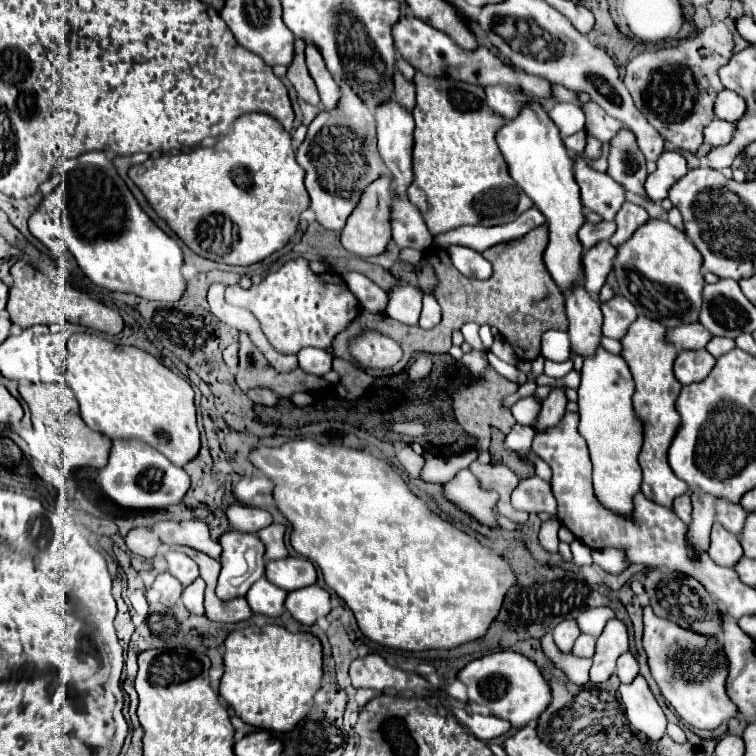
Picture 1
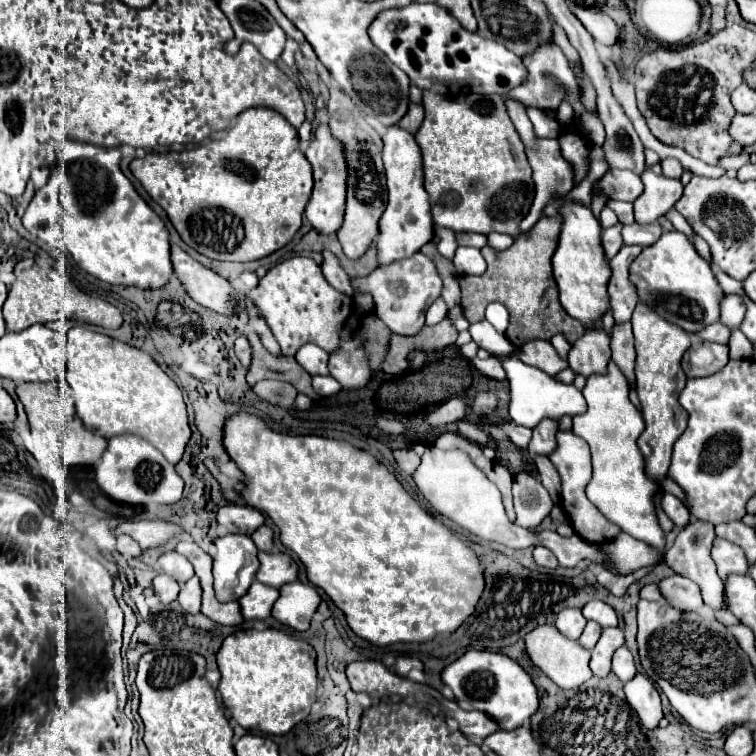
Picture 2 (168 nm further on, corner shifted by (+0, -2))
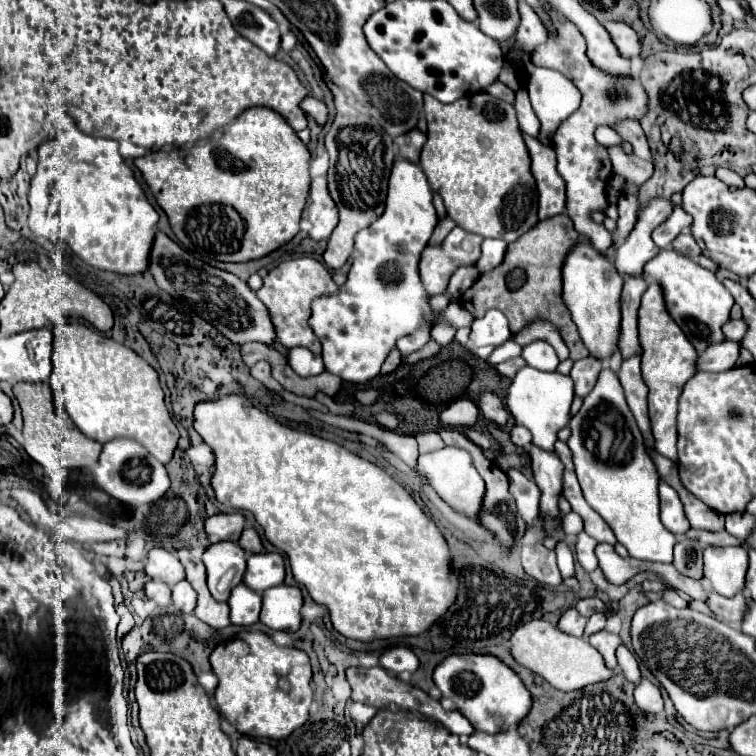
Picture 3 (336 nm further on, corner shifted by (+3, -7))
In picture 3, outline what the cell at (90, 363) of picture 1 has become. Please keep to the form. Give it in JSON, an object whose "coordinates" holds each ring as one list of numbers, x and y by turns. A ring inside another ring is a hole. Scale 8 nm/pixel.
{"coordinates":[[61,324,55,328,51,386,63,394,67,414,73,418,73,422,85,436,101,444,113,438,131,438,143,444,149,450,149,454,153,454,161,464,167,464,173,458,173,450,177,448,177,440,179,440,179,430,165,406,165,392,159,384,159,376,131,348,83,324]]}

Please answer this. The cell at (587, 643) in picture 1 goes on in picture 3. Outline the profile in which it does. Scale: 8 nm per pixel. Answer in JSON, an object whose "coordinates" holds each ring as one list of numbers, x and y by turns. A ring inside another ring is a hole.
{"coordinates":[[593,614,589,620,587,620,587,628,585,628,585,634,583,634,583,638,589,638,591,634,595,634,595,632,599,632,599,630,603,630,605,628,605,614]]}

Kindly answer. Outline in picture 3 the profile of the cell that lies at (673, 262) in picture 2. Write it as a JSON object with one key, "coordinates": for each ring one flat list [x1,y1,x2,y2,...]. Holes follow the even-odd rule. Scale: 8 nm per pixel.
{"coordinates":[[661,250,653,260,645,264,641,276,643,280,657,282,661,286,669,316,677,322,697,352,703,352,707,346,723,340,721,326,729,320,733,296,725,290,725,286,711,270,699,266,695,260,675,250]]}

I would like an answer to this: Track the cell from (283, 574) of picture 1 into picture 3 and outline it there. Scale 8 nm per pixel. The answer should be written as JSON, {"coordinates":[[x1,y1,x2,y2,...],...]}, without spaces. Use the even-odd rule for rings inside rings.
{"coordinates":[[279,552,251,554,247,558,247,572,243,582,251,590,265,592,267,588,283,584,283,580,285,580,285,564]]}

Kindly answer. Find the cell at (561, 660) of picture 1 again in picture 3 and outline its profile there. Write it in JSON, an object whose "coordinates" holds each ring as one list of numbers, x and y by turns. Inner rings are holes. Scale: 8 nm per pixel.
{"coordinates":[[531,620,529,624,517,628,511,636,511,644,511,654,521,666,539,674,543,680,547,680,553,688,561,692,581,690,589,684,603,682,613,676,613,670,605,668,601,654,593,646,589,646,585,638,563,634,545,620]]}

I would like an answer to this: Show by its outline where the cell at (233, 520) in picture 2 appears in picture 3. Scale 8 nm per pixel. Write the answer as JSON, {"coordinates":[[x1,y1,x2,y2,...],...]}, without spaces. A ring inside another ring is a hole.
{"coordinates":[[241,512,215,514,205,520,205,530,219,540,239,540,241,532,245,530,245,516]]}

